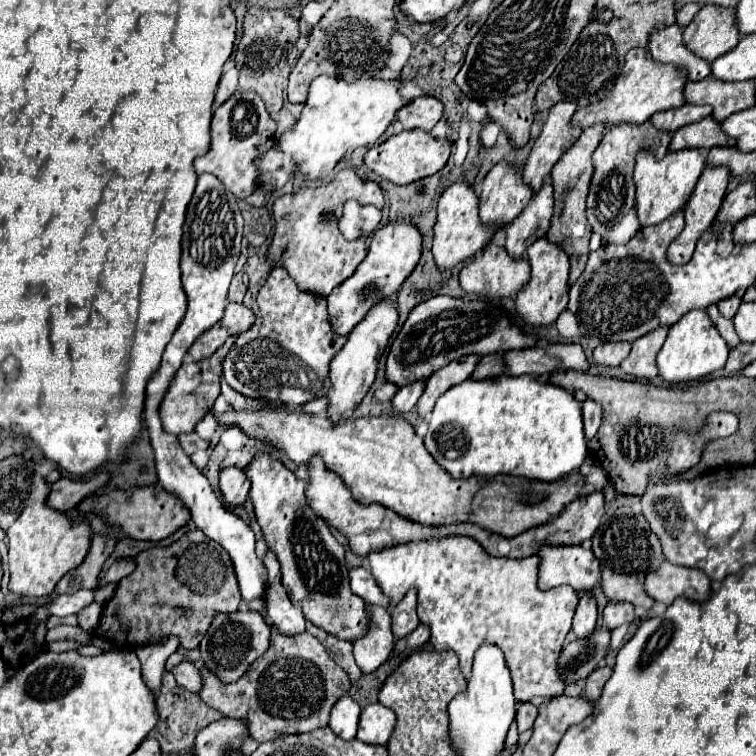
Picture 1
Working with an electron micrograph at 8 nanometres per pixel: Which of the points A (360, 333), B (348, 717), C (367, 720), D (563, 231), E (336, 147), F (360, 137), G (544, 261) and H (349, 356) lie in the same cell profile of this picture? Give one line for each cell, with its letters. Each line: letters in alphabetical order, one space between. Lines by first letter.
A H
B
C
D
E F
G

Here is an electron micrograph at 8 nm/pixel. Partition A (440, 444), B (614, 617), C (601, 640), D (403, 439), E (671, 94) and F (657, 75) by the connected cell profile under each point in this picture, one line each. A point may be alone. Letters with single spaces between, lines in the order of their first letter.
A
B
C
D
E F

